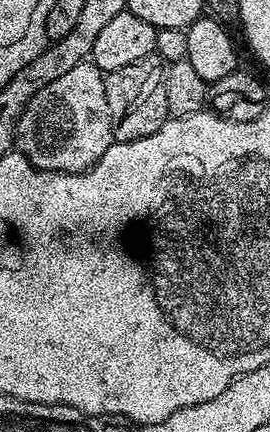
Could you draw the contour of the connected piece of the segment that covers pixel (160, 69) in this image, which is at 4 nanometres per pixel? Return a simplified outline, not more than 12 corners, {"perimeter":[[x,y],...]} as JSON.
{"perimeter":[[151,54],[105,73],[115,141],[170,116],[167,65]]}

